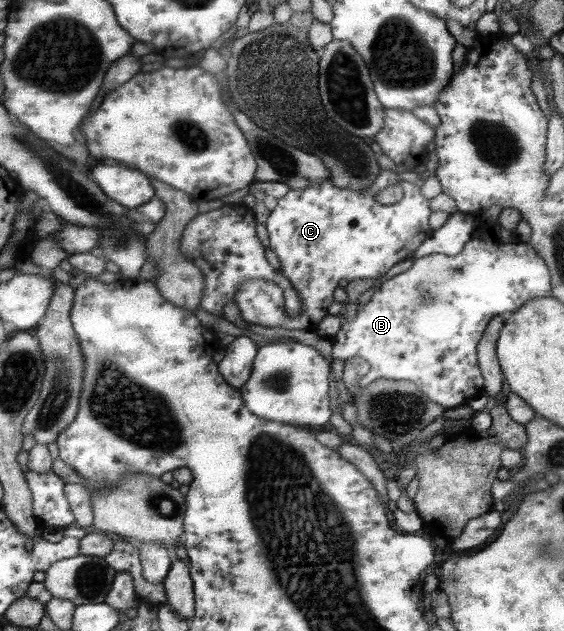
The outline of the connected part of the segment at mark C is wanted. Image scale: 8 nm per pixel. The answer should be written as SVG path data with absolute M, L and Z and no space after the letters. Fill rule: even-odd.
M391 170L380 171L372 186L362 192L338 188L329 180L303 188L289 191L277 199L276 206L270 211L265 222L269 238L270 250L274 252L281 267L281 274L289 280L292 288L300 299L300 312L294 317L285 314L284 304L270 304L270 282L255 278L247 280L235 292L234 304L240 309L244 322L257 324L263 327L279 326L288 330L313 329L322 322L323 313L333 301L332 292L338 280L356 280L356 278L377 279L382 276L396 262L412 258L414 249L432 234L433 229L428 226L428 215L431 213L429 200L420 195L419 188L408 181L399 180ZM389 186L399 186L402 189L402 198L394 204L380 204L376 199L377 192Z

